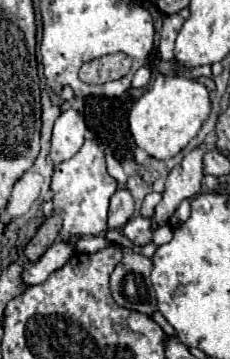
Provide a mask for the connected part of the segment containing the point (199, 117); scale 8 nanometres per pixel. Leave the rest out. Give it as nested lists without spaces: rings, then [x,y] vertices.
[[[178,74],[178,76],[158,76],[150,90],[144,92],[140,100],[134,102],[128,124],[136,146],[140,146],[148,156],[156,160],[170,160],[176,156],[200,130],[210,114],[210,98],[206,86]]]

